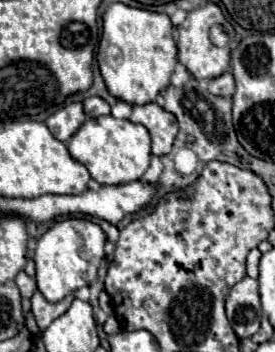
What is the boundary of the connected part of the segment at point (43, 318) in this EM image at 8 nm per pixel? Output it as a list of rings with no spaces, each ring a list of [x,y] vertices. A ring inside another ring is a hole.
[[[37,291],[33,297],[31,297],[31,303],[33,303],[33,315],[37,319],[37,325],[39,325],[39,331],[45,331],[49,327],[51,321],[55,321],[57,317],[61,317],[69,305],[73,303],[75,295],[67,295],[63,301],[59,303],[49,303],[41,297],[41,293]]]

